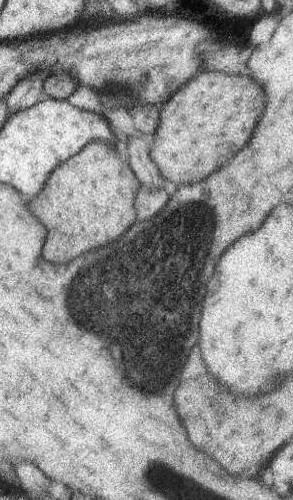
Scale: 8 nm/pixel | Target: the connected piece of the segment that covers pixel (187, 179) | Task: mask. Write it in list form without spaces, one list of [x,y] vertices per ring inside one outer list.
[[[201,70],[191,77],[191,82],[185,82],[185,88],[181,88],[175,96],[159,106],[160,119],[153,134],[155,142],[150,150],[151,158],[156,162],[165,181],[171,181],[176,185],[198,183],[221,169],[235,156],[237,150],[241,150],[247,144],[257,120],[263,114],[263,108],[265,94],[257,82],[251,82],[251,78],[221,71]]]

